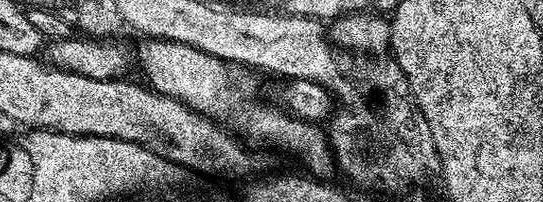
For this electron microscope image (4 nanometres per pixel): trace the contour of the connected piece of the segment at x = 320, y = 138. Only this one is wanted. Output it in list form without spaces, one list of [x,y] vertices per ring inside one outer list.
[[[147,38],[142,41],[144,44],[139,48],[139,64],[143,67],[143,72],[147,75],[146,83],[154,91],[163,96],[171,96],[174,100],[179,100],[187,104],[194,112],[199,112],[202,116],[209,116],[212,120],[219,122],[224,118],[226,112],[235,112],[235,124],[238,135],[246,138],[248,141],[260,140],[263,144],[272,144],[275,148],[280,148],[283,152],[292,152],[301,163],[304,164],[306,171],[315,178],[327,178],[333,172],[333,157],[331,154],[331,145],[327,139],[327,133],[318,123],[310,120],[297,120],[290,112],[282,107],[274,106],[270,108],[267,104],[258,104],[251,100],[251,80],[248,69],[234,64],[228,64],[226,60],[218,60],[193,46],[185,46],[181,42],[172,40],[157,40]]]

